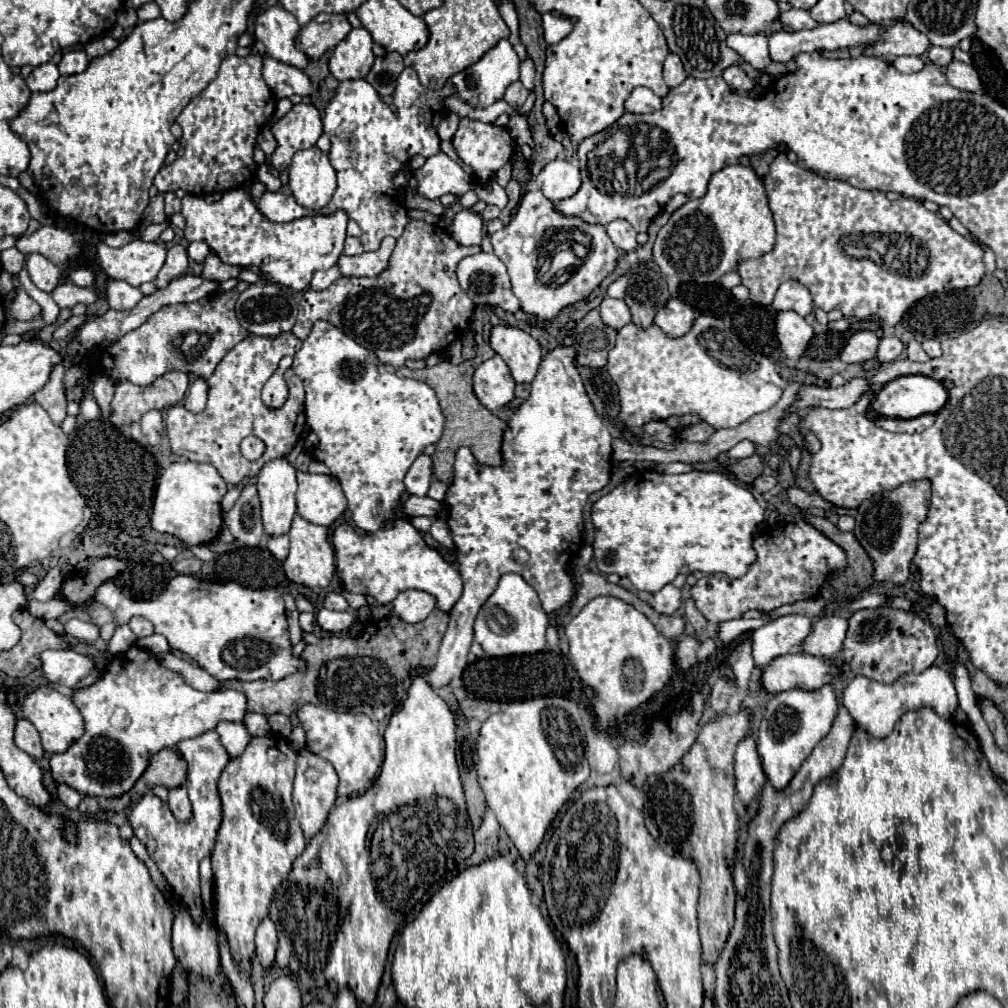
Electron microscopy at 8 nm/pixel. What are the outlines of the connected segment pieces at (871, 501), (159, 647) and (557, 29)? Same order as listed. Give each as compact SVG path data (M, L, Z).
M914 480L894 490L872 496L858 506L854 536L874 560L874 580L904 584L910 576L910 562L918 546L918 526L926 520L930 506L930 480Z
M152 634L152 636L146 636L146 638L138 638L138 648L150 650L152 654L160 654L160 652L168 652L170 650L166 638L160 636L160 634Z
M542 14L542 28L544 28L544 42L554 44L556 40L562 40L570 34L572 22L560 14Z

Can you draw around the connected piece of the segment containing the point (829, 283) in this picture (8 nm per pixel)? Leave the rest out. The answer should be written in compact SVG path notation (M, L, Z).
M786 154L776 156L764 178L764 186L768 206L774 214L776 246L762 258L746 260L738 268L742 284L750 290L750 300L756 304L772 304L772 298L782 282L798 280L810 290L814 304L826 312L838 308L846 318L856 316L860 320L876 314L888 326L894 326L920 298L976 286L986 272L982 248L954 232L940 214L928 212L922 202L914 198L902 196L890 202L884 192L858 190L848 182L816 176L814 172L792 164Z

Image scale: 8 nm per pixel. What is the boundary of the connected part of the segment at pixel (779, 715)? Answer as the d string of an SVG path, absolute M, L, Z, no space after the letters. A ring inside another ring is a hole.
M824 684L818 690L786 690L778 692L764 710L758 728L758 752L762 758L764 772L774 788L782 790L792 776L798 772L802 762L812 754L816 744L830 732L838 712L838 700L832 684Z

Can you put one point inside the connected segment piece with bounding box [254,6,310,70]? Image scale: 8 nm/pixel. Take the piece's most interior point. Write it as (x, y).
(278, 29)

